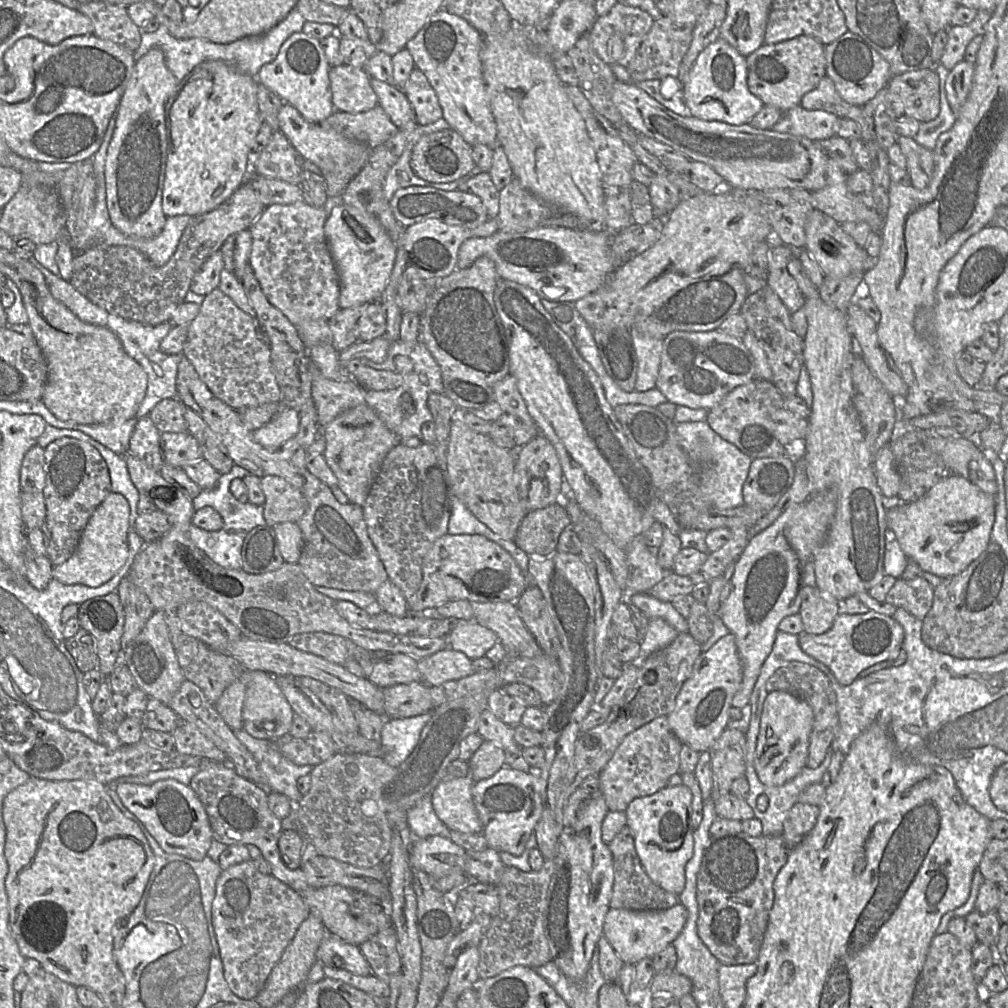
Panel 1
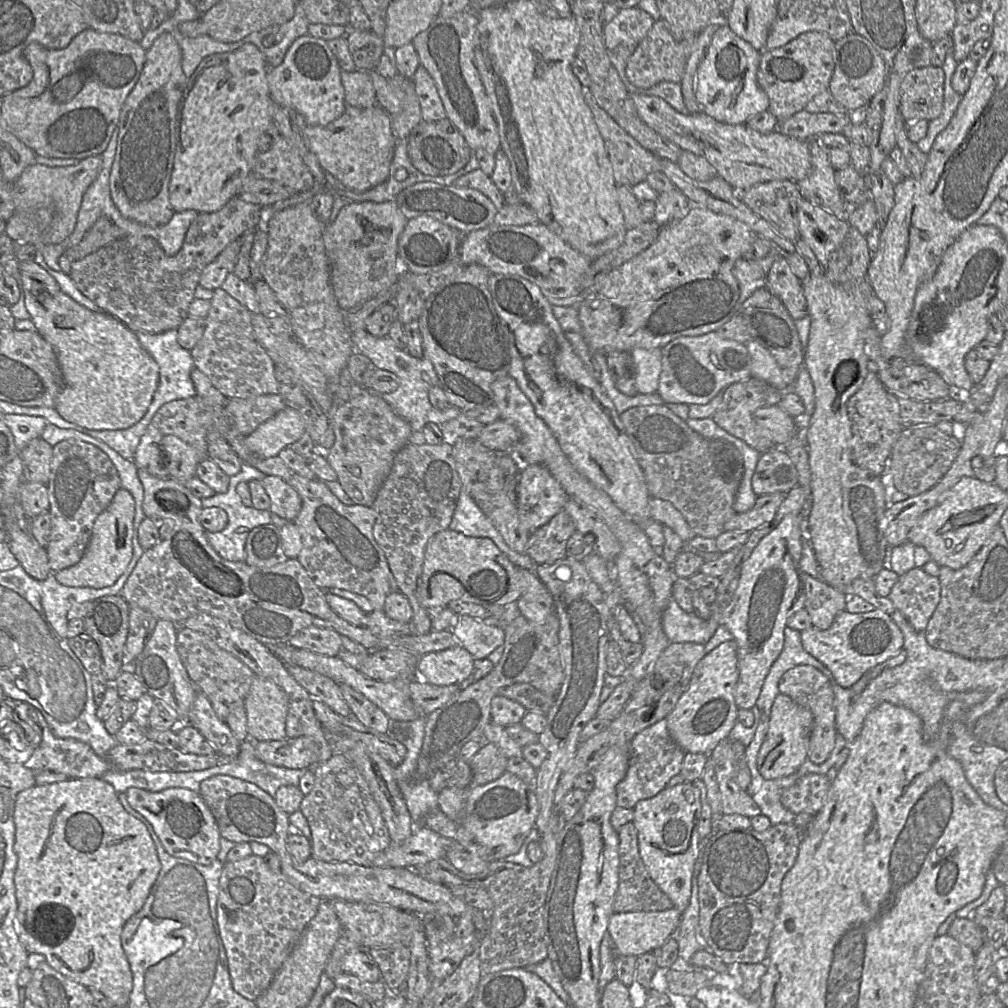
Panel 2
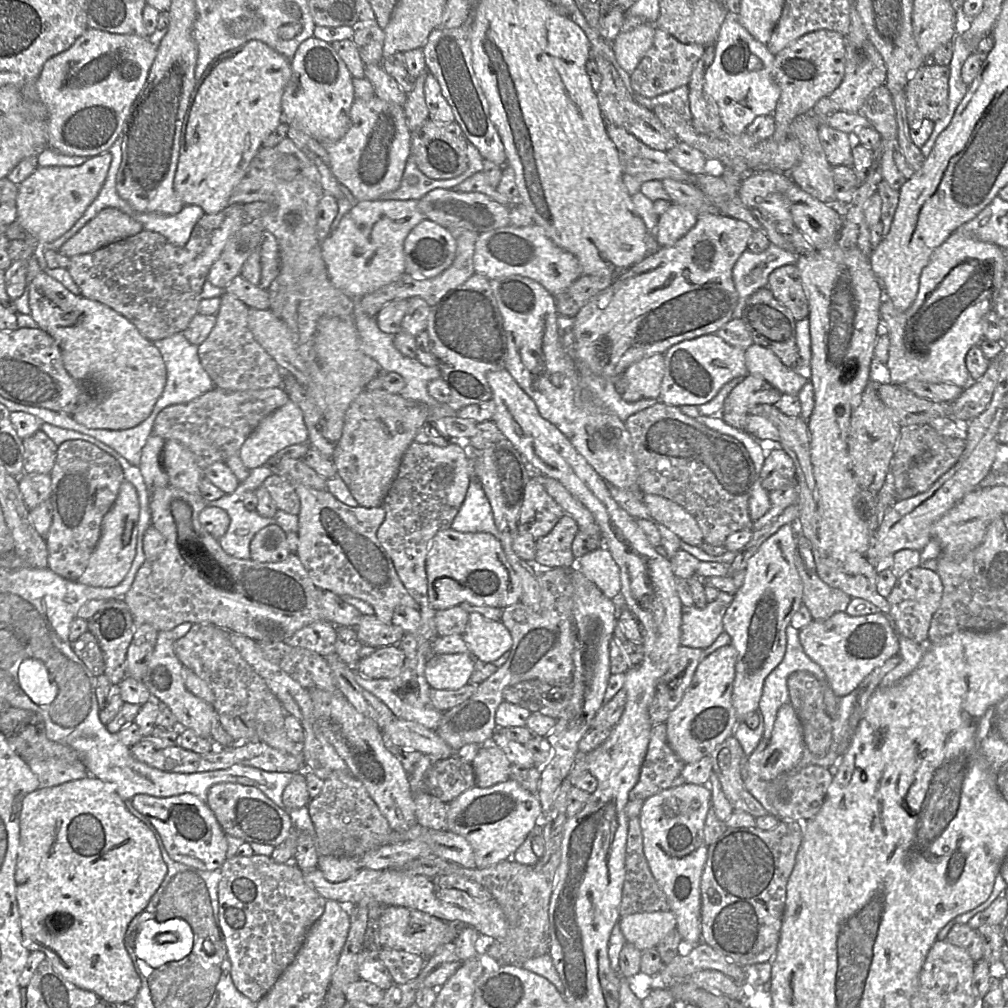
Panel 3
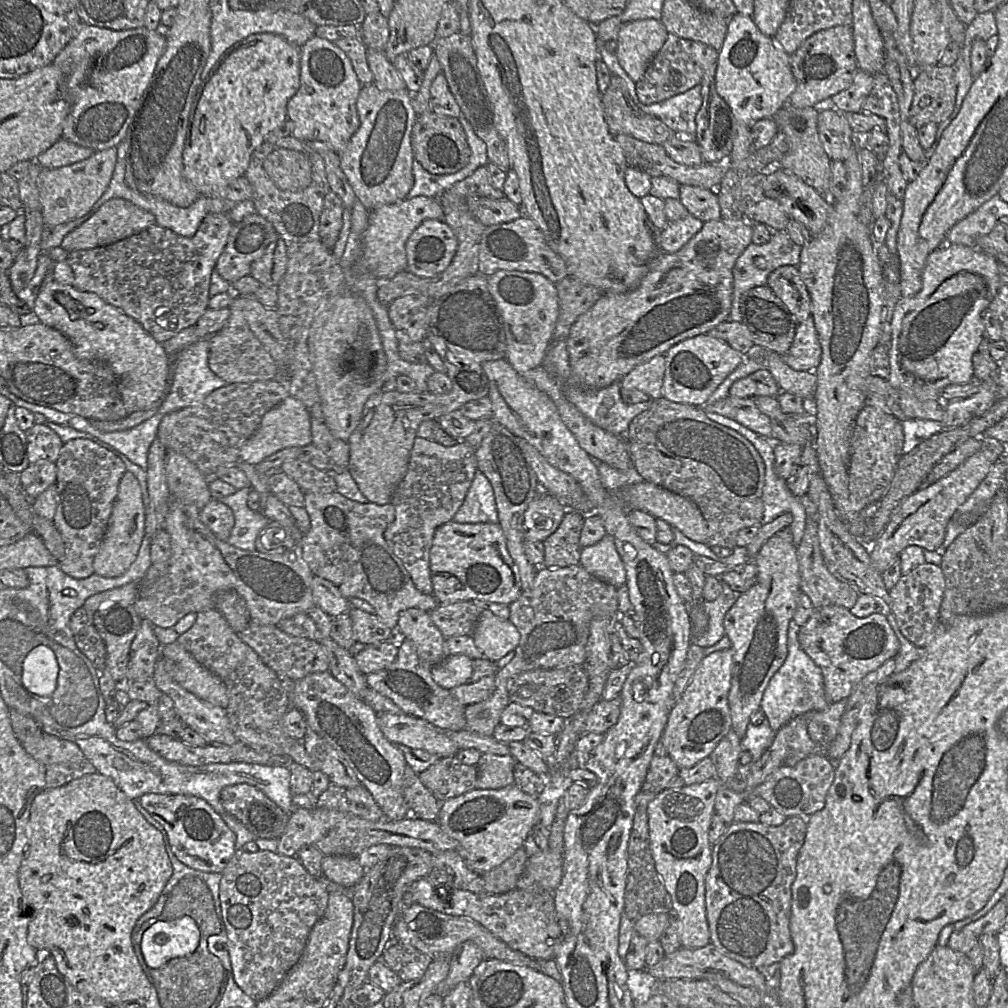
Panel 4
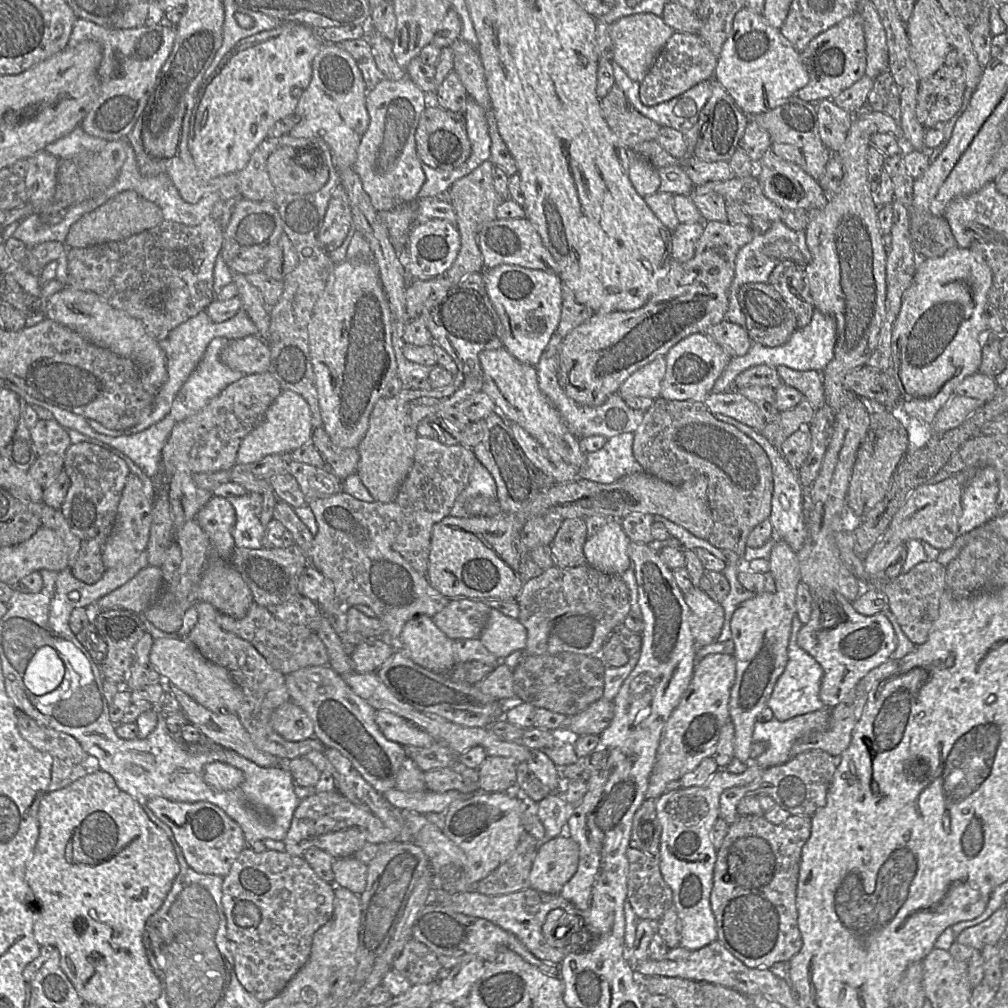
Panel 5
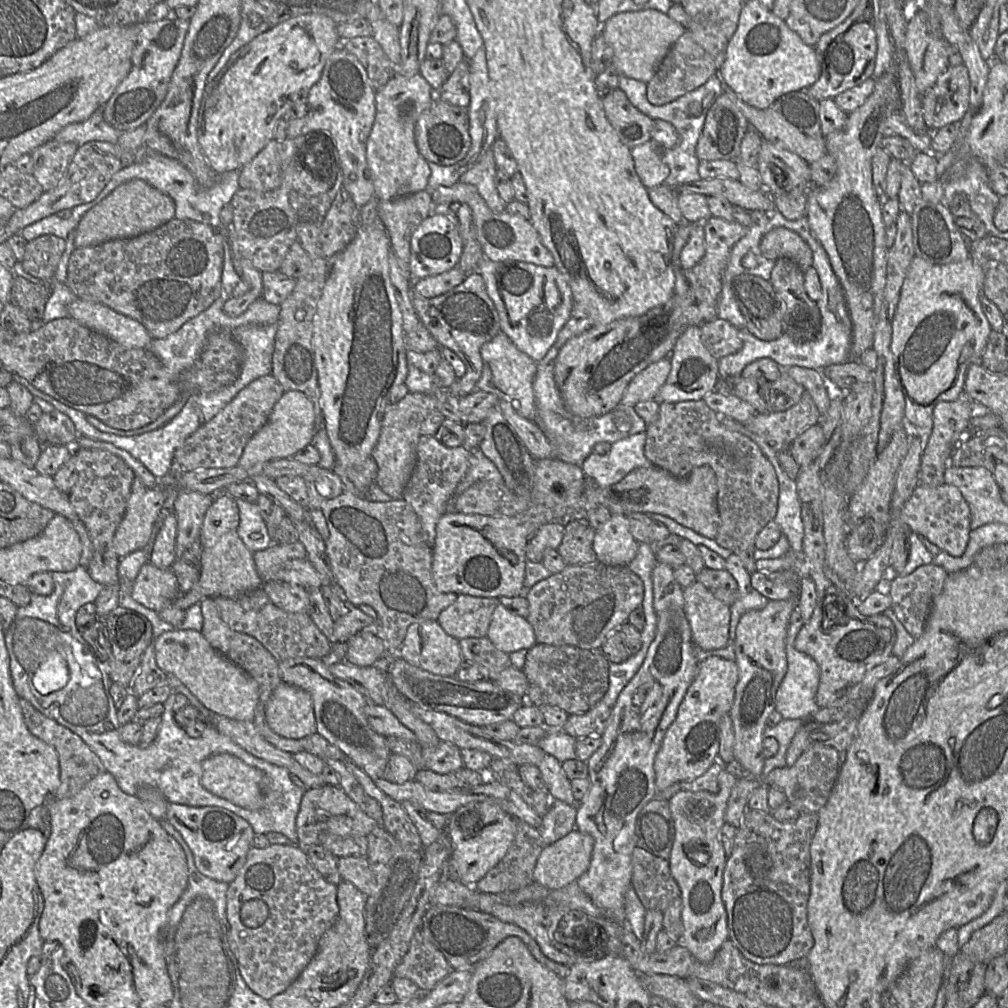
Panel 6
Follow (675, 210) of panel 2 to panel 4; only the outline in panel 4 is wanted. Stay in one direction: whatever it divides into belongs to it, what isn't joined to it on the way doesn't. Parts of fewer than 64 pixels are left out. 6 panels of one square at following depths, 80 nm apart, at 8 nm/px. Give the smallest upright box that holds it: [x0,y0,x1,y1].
[660,215,704,253]

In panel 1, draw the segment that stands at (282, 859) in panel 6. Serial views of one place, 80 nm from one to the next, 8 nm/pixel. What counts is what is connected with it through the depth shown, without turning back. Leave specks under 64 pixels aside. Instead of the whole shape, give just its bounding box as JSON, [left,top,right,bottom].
[212,859,310,1000]

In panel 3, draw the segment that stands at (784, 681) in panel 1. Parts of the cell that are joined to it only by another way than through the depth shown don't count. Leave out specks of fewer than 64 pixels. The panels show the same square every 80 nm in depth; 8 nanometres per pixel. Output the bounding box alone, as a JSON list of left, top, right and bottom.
[787,671,832,756]

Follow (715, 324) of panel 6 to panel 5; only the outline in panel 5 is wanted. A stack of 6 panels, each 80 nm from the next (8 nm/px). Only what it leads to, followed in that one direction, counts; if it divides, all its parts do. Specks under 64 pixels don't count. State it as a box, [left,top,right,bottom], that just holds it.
[705,320,752,358]

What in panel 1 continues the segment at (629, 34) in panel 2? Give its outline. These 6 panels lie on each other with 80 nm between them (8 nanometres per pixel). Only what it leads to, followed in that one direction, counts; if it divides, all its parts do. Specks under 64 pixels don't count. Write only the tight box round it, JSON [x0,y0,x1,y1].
[588,2,654,67]

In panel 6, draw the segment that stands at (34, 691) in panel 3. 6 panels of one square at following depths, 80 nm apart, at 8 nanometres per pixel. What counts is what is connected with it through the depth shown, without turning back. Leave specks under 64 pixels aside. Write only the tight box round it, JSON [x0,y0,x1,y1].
[31,652,68,694]

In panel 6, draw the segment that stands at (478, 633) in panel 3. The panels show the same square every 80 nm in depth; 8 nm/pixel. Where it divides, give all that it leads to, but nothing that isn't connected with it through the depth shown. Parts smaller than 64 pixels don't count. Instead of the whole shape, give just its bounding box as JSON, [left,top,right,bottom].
[486,603,536,654]

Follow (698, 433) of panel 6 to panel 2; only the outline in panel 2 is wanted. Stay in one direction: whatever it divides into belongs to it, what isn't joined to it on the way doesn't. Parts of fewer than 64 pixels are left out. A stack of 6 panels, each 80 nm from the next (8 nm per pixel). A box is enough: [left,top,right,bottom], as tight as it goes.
[619,404,744,539]

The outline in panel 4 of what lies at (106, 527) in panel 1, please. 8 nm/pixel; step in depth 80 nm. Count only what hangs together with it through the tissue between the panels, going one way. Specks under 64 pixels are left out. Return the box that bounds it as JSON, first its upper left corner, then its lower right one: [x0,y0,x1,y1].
[93,471,145,578]

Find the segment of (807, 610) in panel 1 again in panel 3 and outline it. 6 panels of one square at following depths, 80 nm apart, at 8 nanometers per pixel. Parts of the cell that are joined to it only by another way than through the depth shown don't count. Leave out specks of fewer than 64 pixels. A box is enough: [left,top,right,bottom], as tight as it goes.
[796,552,851,621]

